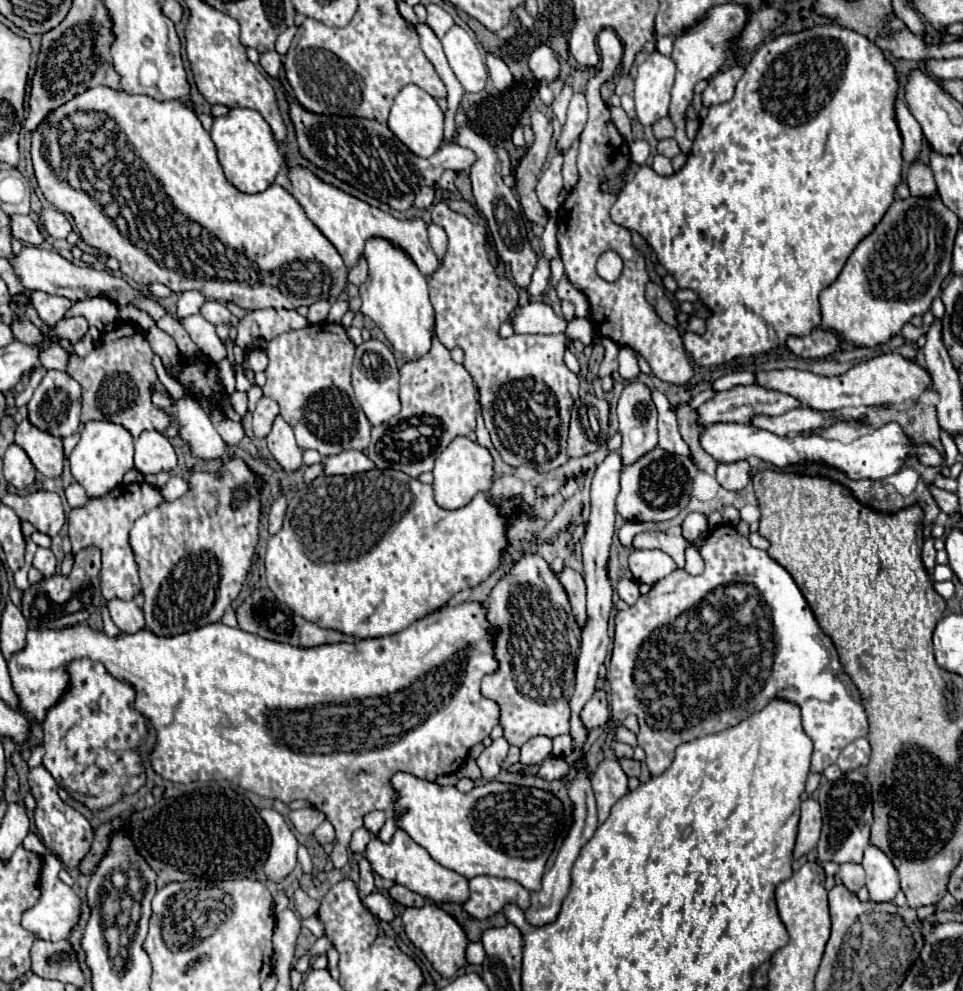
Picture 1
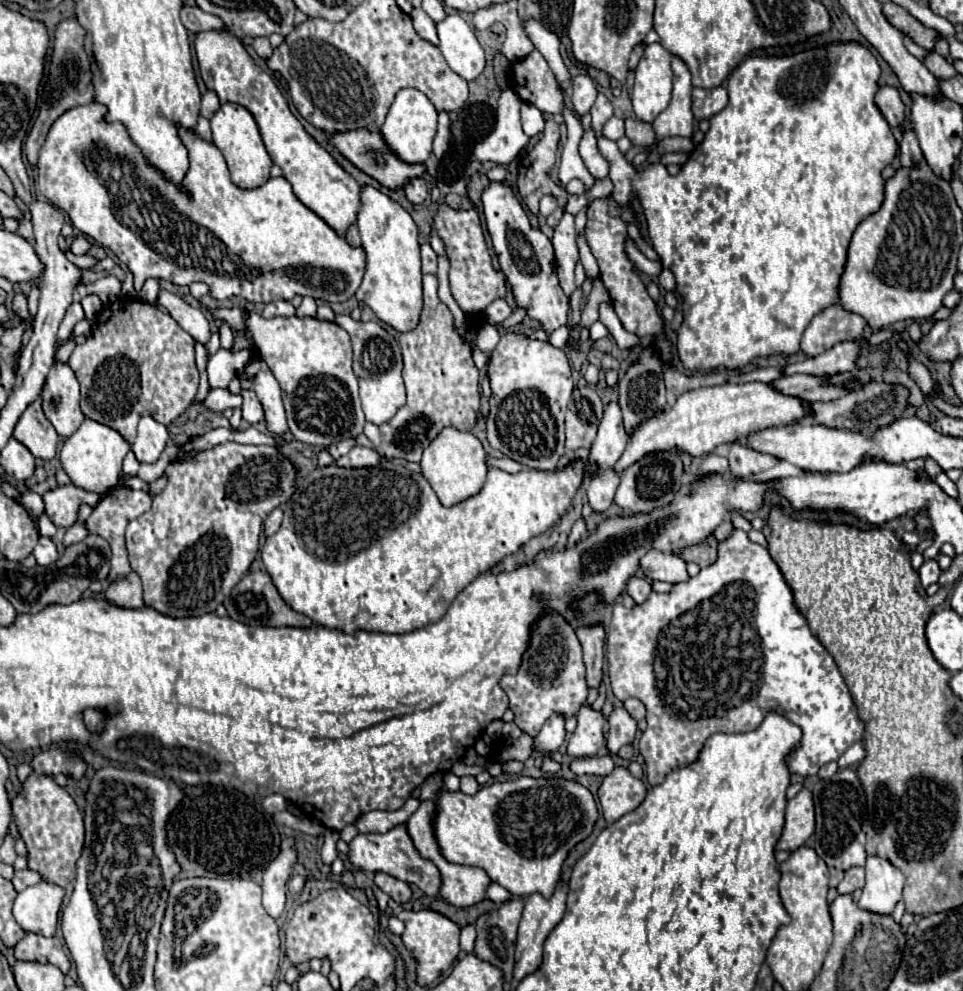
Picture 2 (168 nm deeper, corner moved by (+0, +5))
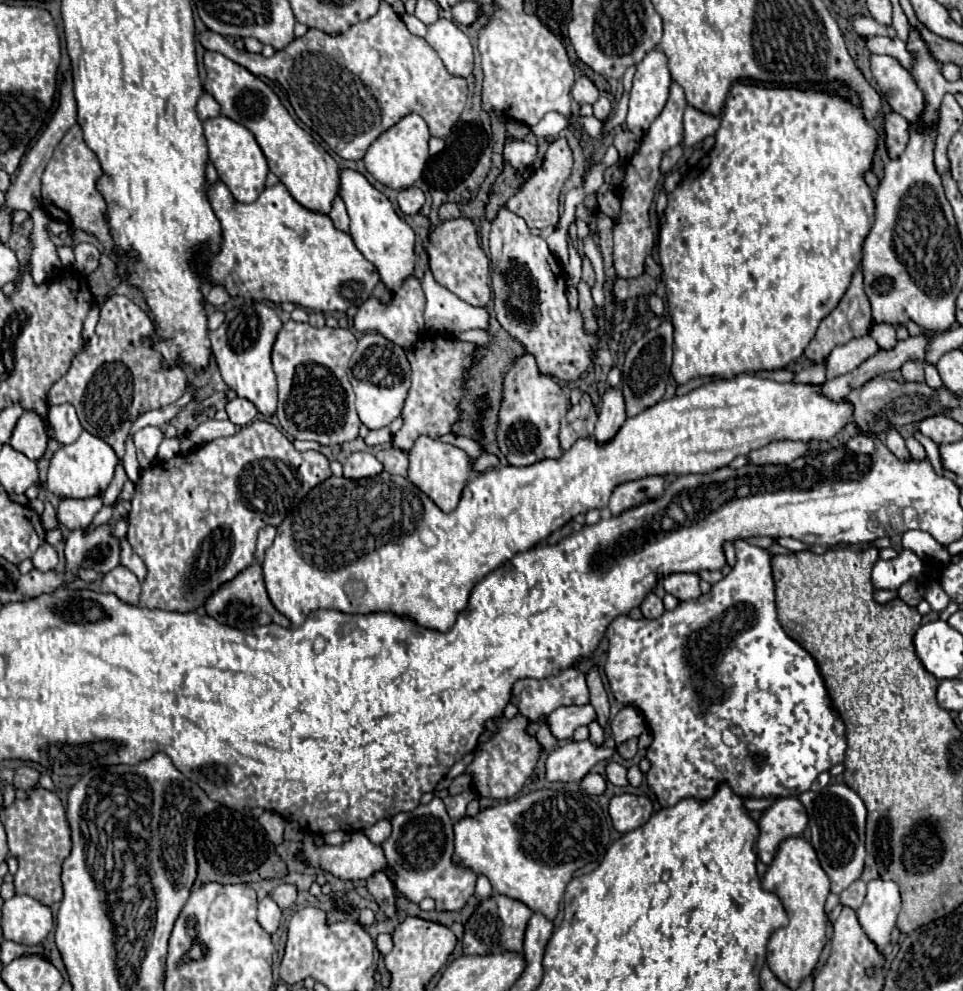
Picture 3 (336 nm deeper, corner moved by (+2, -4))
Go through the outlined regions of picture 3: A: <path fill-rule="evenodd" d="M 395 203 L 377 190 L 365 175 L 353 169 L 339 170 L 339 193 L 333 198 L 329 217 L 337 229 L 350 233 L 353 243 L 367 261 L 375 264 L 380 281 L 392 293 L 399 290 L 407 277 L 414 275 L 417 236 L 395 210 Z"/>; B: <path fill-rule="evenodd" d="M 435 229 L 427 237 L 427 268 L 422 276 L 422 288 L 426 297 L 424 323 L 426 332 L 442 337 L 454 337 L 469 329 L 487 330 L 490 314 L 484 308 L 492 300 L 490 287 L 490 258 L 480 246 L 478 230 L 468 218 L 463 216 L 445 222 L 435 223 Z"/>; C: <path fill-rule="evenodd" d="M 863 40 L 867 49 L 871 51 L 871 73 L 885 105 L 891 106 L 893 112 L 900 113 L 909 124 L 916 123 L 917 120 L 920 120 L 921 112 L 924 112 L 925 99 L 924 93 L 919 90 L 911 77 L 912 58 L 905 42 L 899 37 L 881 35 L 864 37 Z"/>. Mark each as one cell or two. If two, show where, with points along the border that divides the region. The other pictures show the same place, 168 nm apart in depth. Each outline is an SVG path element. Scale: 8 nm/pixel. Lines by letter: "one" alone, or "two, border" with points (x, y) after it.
A: two, border (338, 196), (344, 202), (349, 222), (348, 231)
B: two, border (428, 267), (432, 276), (440, 284), (470, 304), (483, 306)
C: two, border (872, 54), (889, 54), (894, 56), (909, 70)

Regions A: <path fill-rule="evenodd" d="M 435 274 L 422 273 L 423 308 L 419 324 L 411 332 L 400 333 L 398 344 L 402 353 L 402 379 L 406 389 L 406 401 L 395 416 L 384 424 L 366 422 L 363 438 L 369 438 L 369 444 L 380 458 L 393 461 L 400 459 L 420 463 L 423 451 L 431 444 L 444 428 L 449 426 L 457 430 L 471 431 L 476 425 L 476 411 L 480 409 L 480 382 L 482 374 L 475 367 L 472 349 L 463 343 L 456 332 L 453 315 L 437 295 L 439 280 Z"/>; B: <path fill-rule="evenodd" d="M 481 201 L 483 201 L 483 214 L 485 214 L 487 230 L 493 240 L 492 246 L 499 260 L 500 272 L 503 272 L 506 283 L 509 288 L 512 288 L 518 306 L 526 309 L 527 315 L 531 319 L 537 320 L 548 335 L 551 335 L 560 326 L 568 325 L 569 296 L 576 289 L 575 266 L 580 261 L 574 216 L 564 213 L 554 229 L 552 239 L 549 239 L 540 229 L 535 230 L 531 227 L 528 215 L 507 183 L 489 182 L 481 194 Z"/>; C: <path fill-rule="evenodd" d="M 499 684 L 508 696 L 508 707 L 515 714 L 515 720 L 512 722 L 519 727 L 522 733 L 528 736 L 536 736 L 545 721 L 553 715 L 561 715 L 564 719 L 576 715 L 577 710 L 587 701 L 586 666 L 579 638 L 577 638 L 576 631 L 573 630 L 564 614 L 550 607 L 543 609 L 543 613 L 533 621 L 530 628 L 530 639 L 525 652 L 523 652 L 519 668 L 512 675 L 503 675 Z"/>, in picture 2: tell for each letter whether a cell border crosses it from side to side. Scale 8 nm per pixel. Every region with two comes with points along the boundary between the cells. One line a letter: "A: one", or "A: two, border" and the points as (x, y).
A: one
B: two, border (551, 239), (558, 284), (568, 297)
C: one

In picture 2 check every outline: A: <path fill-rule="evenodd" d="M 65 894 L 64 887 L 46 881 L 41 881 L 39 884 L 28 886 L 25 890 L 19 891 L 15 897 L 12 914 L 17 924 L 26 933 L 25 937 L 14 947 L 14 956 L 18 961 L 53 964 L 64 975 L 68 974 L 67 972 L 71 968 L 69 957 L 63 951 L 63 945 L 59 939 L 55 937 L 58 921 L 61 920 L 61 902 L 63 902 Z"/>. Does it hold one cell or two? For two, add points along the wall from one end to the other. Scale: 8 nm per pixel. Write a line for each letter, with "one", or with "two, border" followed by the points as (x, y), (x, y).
A: two, border (26, 933), (33, 931), (41, 935), (54, 937)

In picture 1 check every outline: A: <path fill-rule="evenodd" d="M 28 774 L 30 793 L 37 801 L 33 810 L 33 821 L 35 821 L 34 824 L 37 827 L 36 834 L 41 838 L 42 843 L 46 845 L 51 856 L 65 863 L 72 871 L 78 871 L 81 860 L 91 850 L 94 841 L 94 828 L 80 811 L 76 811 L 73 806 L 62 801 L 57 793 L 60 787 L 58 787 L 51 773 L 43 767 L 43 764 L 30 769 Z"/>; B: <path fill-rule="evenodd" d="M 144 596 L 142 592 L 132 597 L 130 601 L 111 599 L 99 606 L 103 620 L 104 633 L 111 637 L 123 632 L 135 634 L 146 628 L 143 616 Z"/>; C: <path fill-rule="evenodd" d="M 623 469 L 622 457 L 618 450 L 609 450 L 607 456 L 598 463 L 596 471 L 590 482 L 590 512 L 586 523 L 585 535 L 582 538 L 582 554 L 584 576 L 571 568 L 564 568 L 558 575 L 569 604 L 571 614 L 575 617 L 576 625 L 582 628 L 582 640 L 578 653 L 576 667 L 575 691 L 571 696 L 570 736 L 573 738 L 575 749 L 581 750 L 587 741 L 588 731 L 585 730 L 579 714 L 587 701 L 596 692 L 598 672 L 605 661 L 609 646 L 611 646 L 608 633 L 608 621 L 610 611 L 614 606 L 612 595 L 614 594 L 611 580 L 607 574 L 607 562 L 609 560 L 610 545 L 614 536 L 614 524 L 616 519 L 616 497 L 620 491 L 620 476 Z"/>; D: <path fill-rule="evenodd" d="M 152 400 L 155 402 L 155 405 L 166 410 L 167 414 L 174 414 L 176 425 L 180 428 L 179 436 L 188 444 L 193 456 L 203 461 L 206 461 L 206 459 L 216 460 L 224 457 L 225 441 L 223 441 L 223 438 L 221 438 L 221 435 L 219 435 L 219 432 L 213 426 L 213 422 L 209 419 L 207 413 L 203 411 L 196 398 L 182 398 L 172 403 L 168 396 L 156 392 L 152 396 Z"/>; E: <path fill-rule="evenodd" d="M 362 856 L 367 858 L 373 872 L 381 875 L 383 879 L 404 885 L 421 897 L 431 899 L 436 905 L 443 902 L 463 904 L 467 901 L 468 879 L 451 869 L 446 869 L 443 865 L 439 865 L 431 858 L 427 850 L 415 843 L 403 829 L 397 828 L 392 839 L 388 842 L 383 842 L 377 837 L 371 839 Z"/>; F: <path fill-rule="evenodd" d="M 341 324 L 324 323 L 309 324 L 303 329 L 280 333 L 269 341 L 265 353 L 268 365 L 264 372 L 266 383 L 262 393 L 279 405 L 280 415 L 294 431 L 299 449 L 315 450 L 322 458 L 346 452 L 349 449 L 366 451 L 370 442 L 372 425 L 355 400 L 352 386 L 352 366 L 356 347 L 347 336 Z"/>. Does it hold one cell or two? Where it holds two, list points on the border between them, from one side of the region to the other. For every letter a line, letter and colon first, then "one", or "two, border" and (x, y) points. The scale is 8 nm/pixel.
A: one
B: two, border (105, 603), (109, 612), (109, 618), (120, 631)
C: two, border (584, 576), (587, 618), (585, 626), (582, 628)
D: one
E: one
F: one

